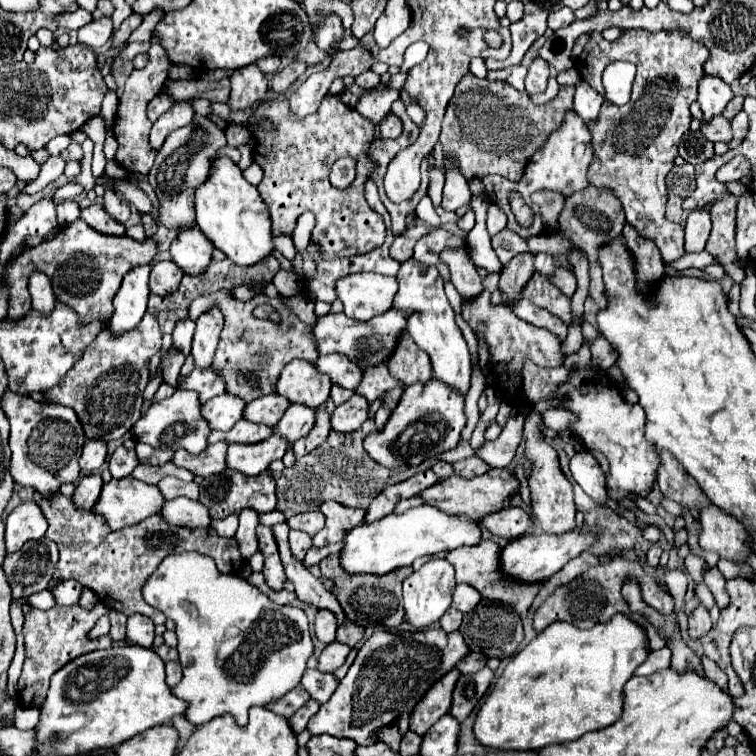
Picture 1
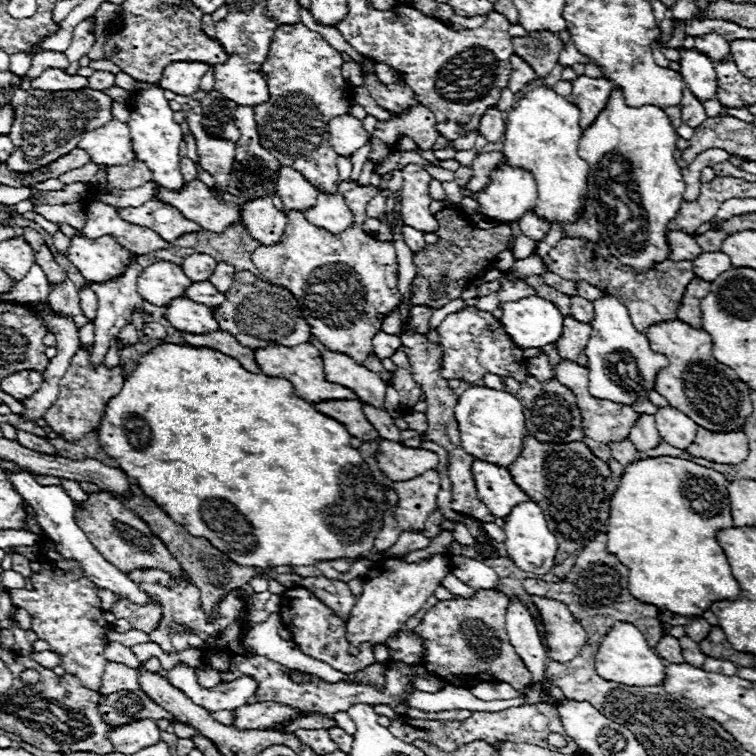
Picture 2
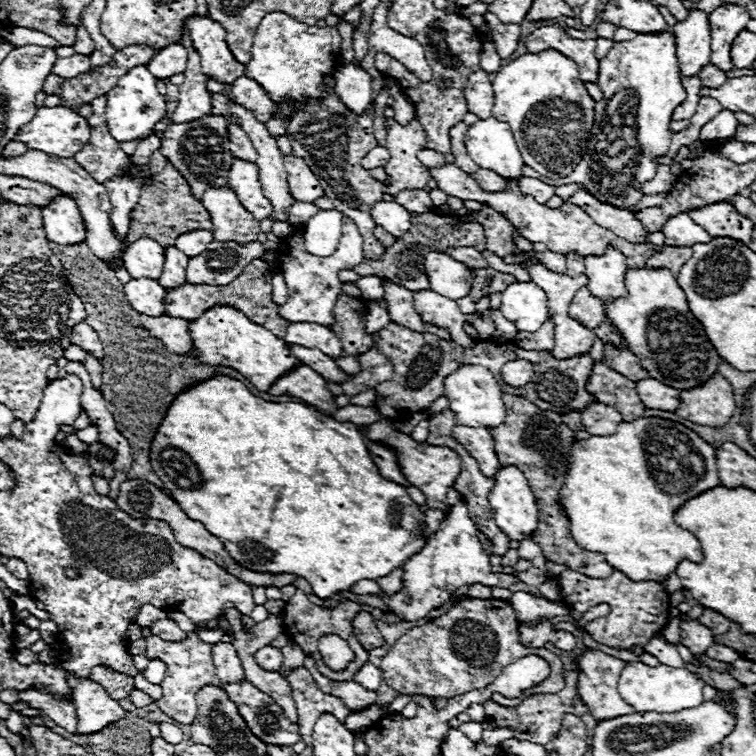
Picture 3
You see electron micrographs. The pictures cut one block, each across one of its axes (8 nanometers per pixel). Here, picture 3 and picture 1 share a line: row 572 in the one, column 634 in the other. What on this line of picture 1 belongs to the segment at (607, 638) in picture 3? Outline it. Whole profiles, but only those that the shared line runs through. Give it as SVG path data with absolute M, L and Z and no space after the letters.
M612 554L608 558L608 562L600 562L598 566L586 570L584 574L580 574L578 578L574 578L572 582L568 582L568 586L560 586L560 590L554 590L554 594L534 612L534 630L536 632L542 632L548 624L556 622L556 620L564 620L564 622L570 622L574 626L580 626L580 628L590 628L598 622L608 622L614 614L626 614L632 618L632 622L640 624L646 632L646 638L648 638L648 650L654 652L654 650L660 650L666 646L666 638L648 622L648 618L644 614L632 614L632 610L628 608L626 600L622 598L620 590L624 586L624 582L628 578L636 578L640 590L642 590L642 600L646 602L646 606L658 610L660 614L672 614L672 608L674 608L674 600L670 594L662 592L658 588L658 584L652 580L650 574L646 574L642 570L642 566L638 562L632 562L620 554Z

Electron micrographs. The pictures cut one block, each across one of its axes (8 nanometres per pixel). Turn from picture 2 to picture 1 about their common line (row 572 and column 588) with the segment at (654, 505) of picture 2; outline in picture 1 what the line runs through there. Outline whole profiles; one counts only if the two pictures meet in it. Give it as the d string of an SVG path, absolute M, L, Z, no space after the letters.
M618 614L606 624L580 630L566 622L554 622L522 648L498 678L494 690L480 706L474 722L478 744L494 750L540 750L548 744L578 740L582 734L614 724L622 714L622 688L648 656L646 634L630 618Z

